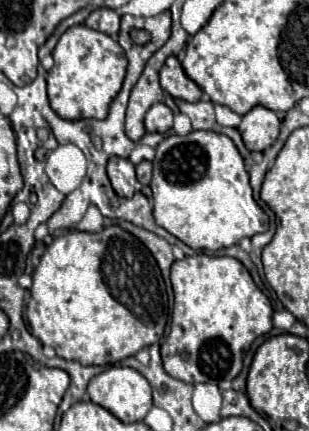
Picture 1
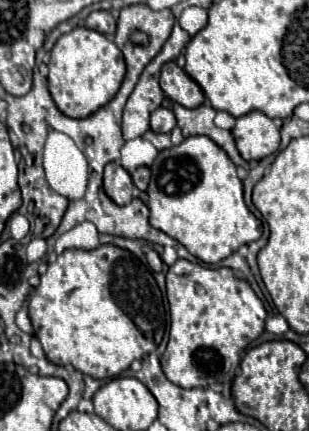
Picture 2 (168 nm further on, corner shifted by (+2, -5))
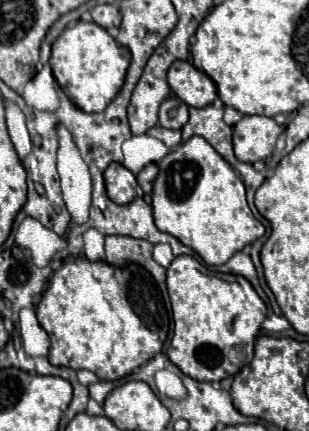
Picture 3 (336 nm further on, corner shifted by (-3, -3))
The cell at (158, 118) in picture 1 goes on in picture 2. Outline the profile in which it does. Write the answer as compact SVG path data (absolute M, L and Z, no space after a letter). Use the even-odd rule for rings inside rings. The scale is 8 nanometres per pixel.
M159 107L157 111L153 111L153 115L151 115L151 129L155 133L171 133L175 125L177 125L177 121L175 121L175 115L173 115L171 109Z

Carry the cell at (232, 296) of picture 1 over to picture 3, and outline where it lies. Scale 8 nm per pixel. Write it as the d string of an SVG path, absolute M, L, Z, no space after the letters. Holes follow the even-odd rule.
M190 255L176 257L168 267L168 295L174 317L174 337L168 347L168 359L196 381L218 383L236 375L242 365L230 361L230 349L242 345L246 363L252 359L254 343L266 317L266 305L248 279L232 273L210 271Z

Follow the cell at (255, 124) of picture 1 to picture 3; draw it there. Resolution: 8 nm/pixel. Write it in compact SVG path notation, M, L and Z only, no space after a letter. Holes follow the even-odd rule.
M244 115L234 125L234 153L240 161L254 163L272 155L282 127L264 115Z

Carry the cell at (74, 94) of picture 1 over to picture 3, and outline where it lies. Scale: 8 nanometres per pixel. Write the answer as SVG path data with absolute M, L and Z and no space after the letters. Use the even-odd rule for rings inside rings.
M78 21L62 31L62 35L52 45L50 57L54 79L60 89L70 97L74 107L86 113L104 111L106 105L118 95L124 85L124 77L130 65L130 55L124 53L124 47L116 43L108 31L96 23Z

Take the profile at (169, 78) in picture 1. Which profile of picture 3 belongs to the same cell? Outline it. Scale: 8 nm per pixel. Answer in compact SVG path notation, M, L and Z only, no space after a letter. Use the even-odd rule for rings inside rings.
M176 61L168 69L170 89L190 107L206 107L218 97L214 81L188 61Z

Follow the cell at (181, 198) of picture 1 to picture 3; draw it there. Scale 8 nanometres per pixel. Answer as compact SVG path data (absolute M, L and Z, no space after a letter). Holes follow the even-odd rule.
M192 137L180 143L178 149L170 151L160 161L160 175L156 177L152 191L152 207L156 227L168 235L174 235L184 245L192 247L208 265L226 263L234 253L242 251L246 245L254 243L258 237L264 235L264 225L252 215L246 203L246 191L240 175L206 139L200 137Z

